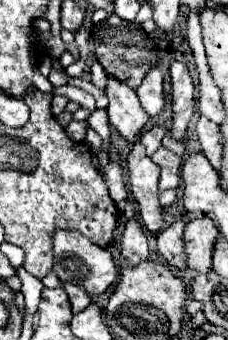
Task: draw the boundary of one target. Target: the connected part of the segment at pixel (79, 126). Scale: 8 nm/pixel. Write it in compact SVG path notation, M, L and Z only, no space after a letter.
M72 121L72 123L66 127L66 133L68 133L68 137L74 139L74 141L84 141L84 139L86 139L86 129L88 129L86 121Z

